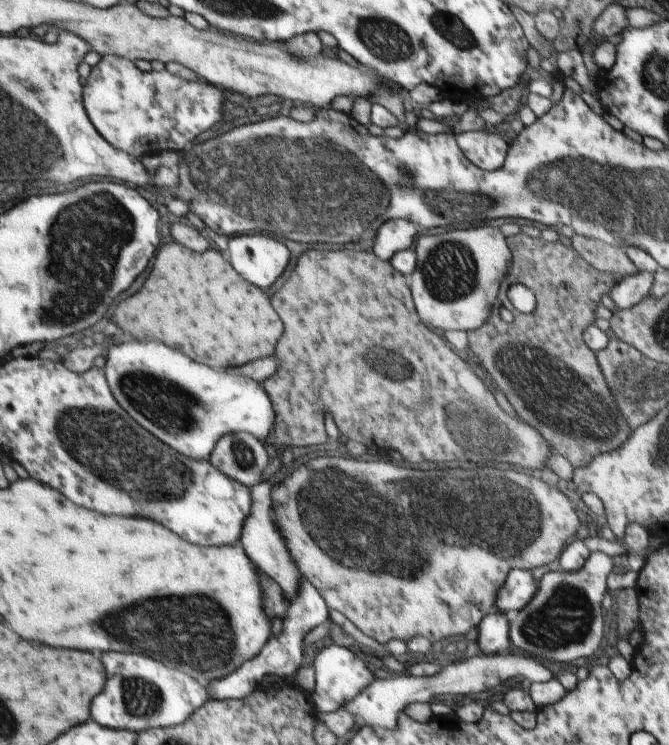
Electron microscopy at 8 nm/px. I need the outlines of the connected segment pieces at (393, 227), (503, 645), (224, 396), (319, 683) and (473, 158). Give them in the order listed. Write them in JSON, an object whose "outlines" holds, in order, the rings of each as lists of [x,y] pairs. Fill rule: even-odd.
{"outlines":[[[[394,219],[379,230],[373,252],[378,258],[390,261],[396,252],[408,250],[414,238],[416,238],[416,226],[412,222]]],[[[496,610],[496,612],[488,614],[488,618],[484,618],[484,626],[480,626],[477,640],[483,654],[507,653],[511,642],[509,627],[509,619],[504,612]]],[[[116,342],[107,357],[108,380],[118,402],[160,440],[190,458],[209,461],[226,434],[254,434],[265,446],[275,430],[275,409],[263,383],[194,362],[162,342]]],[[[332,644],[327,648],[323,648],[314,659],[315,670],[315,698],[316,708],[322,714],[330,714],[336,710],[342,710],[346,702],[354,700],[372,680],[376,680],[376,675],[370,670],[368,665],[362,661],[351,650]]],[[[467,131],[456,133],[455,138],[468,160],[484,171],[503,169],[508,144],[504,137],[492,132]]]]}

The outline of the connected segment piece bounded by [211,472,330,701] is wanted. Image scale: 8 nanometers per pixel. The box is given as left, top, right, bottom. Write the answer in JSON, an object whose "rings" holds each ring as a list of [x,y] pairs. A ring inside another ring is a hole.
{"rings":[[[276,472],[269,481],[251,486],[252,508],[250,508],[250,514],[242,526],[240,536],[244,538],[240,538],[238,544],[242,544],[240,547],[248,554],[252,554],[252,558],[256,560],[256,566],[260,566],[262,572],[272,576],[272,580],[276,580],[277,583],[280,582],[281,587],[284,586],[283,592],[290,600],[288,618],[281,620],[282,630],[272,636],[272,640],[267,642],[263,652],[258,657],[252,658],[252,662],[248,662],[248,666],[244,666],[244,670],[236,670],[236,674],[228,674],[228,678],[224,678],[224,680],[212,681],[212,701],[242,700],[256,690],[258,682],[262,681],[266,675],[274,675],[283,679],[294,678],[300,664],[303,663],[301,648],[304,637],[314,627],[330,620],[329,608],[325,600],[320,596],[318,590],[304,576],[301,576],[297,563],[290,555],[278,526],[276,526],[276,519],[273,518],[270,488],[274,483],[283,480],[284,477],[283,473]]]}

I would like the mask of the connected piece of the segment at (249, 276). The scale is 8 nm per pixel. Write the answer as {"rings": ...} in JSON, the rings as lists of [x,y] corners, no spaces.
{"rings":[[[247,234],[230,237],[228,262],[248,282],[266,290],[288,267],[290,250],[276,236]]]}

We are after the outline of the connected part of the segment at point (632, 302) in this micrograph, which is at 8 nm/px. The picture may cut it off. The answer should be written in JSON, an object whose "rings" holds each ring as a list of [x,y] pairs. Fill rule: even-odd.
{"rings":[[[642,272],[632,277],[627,277],[616,285],[609,295],[619,311],[632,309],[648,296],[652,284],[652,273]]]}

